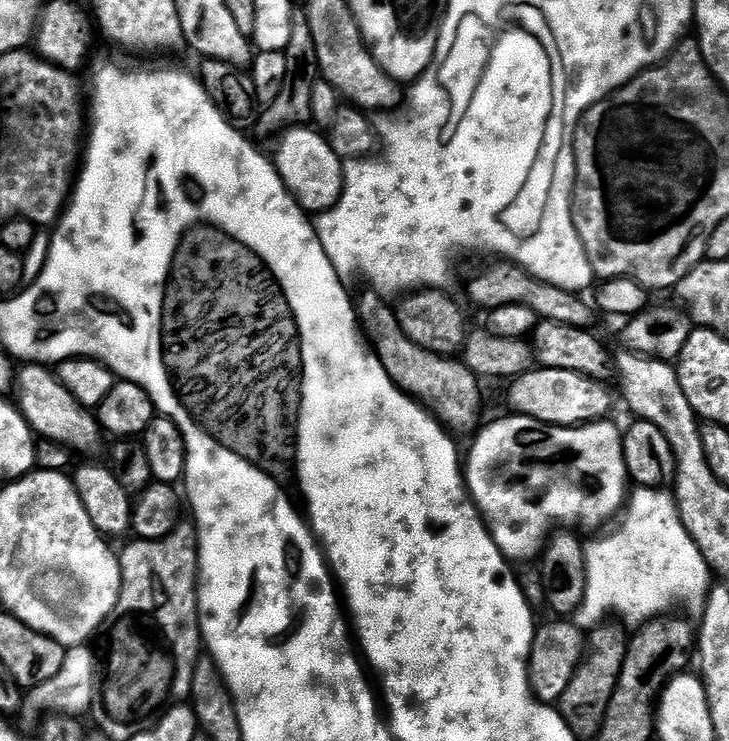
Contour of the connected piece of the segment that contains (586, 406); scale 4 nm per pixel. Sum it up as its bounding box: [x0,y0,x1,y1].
[508,366,612,426]

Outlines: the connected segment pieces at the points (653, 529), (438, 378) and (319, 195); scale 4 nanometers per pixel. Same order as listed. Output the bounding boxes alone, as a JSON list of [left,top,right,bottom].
[[574,487,710,630],[358,295,481,429],[274,126,344,214]]

